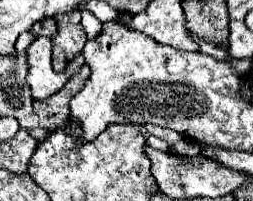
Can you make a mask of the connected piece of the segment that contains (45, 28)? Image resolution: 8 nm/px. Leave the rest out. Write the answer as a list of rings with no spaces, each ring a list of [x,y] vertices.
[[[52,17],[50,19],[42,19],[42,23],[36,23],[32,27],[32,33],[34,33],[34,37],[38,37],[38,35],[52,37],[52,33],[56,33],[56,21]]]

